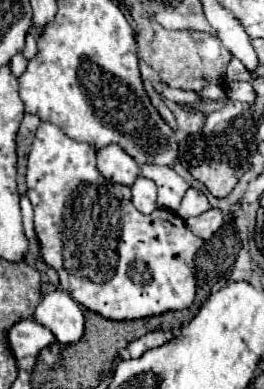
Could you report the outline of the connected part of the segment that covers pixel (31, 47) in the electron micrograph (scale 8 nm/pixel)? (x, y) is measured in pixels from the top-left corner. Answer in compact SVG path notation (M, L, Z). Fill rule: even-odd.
M30 31L30 35L26 35L26 49L22 51L22 55L30 61L36 57L36 53L38 53L38 41L36 41L34 31Z

